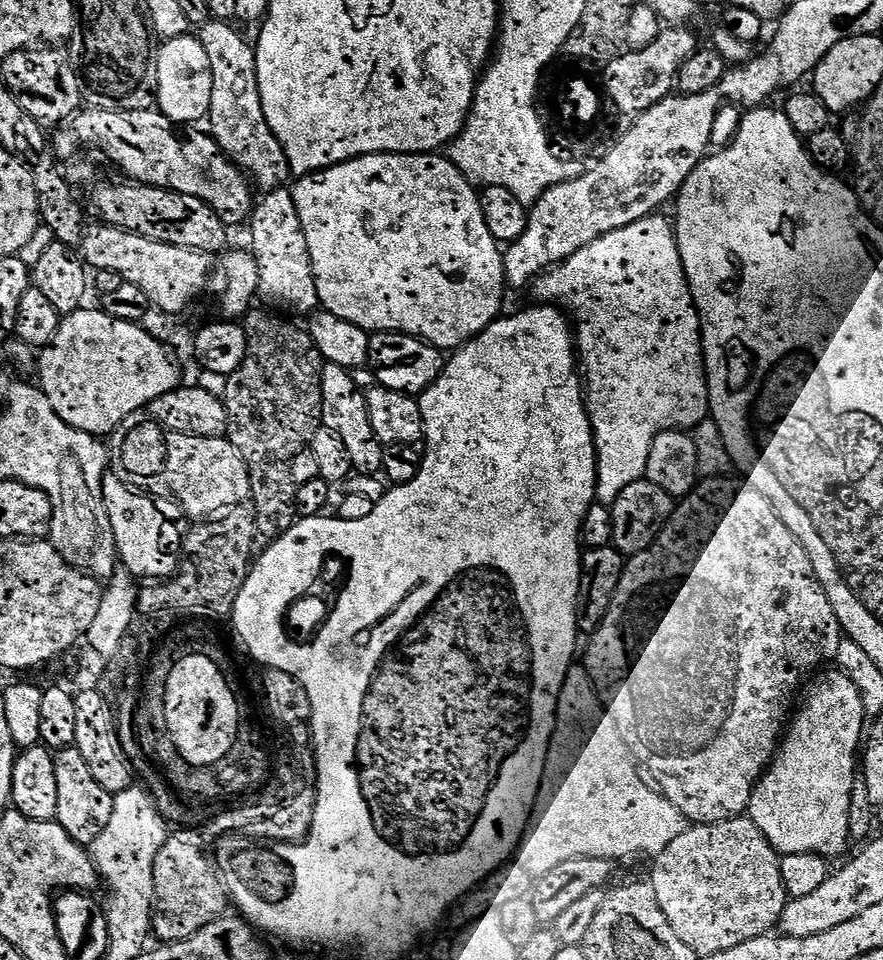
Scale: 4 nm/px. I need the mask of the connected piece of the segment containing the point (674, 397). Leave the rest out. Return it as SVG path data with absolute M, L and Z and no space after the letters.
M643 216L633 219L632 223L624 224L621 228L612 228L581 243L577 247L581 248L565 264L558 265L553 272L546 273L540 280L540 292L544 295L541 297L563 306L574 321L574 343L578 349L578 364L582 369L583 379L586 381L588 417L592 419L592 433L596 439L596 483L599 486L597 499L606 503L606 506L615 504L617 497L624 489L637 483L647 473L652 443L661 430L665 426L671 425L668 423L679 412L684 412L687 408L694 407L695 404L703 405L708 398L708 377L704 370L700 313L696 309L696 299L692 296L692 287L688 284L688 275L684 269L683 258L680 256L679 244L676 241L676 229L669 217L667 220L664 216Z

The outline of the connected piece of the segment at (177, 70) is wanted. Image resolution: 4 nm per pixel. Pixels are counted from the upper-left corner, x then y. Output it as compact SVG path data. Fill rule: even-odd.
M179 34L165 39L163 43L154 56L154 80L156 76L156 96L160 99L159 111L168 120L180 126L203 121L212 107L212 70L206 46L196 34Z

